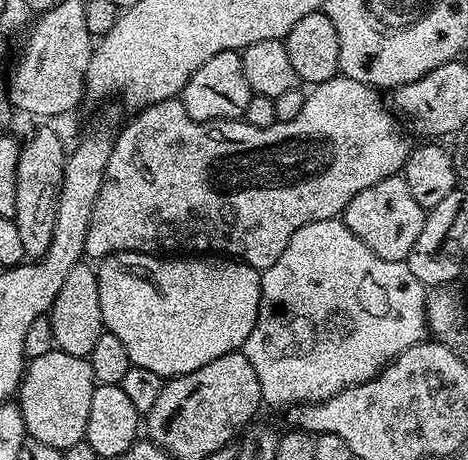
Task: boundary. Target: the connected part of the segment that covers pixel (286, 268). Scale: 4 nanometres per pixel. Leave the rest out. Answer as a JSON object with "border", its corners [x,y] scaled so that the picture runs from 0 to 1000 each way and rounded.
{"border":[[[729,476],[686,478],[684,483],[658,483],[624,509],[615,535],[607,535],[607,552],[581,570],[560,591],[560,646],[551,667],[547,709],[538,709],[538,726],[517,746],[515,765],[526,772],[530,787],[538,787],[538,804],[547,804],[547,822],[556,822],[556,848],[562,872],[575,878],[603,878],[600,883],[626,883],[632,878],[679,878],[688,870],[709,865],[709,857],[726,857],[726,848],[750,843],[754,835],[786,830],[797,817],[806,817],[835,783],[842,783],[863,761],[872,761],[882,748],[904,746],[912,728],[910,711],[910,639],[912,620],[900,617],[880,596],[874,572],[855,565],[816,565]]]}

